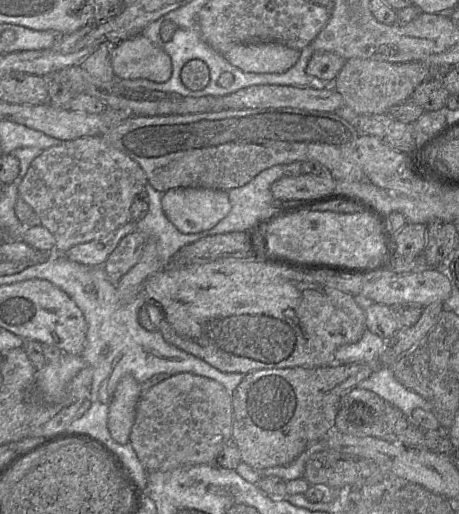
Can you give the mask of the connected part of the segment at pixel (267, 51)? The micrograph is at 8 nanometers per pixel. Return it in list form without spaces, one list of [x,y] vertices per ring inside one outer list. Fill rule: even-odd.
[[[276,42],[238,44],[224,57],[244,72],[283,73],[296,64],[299,51]]]

